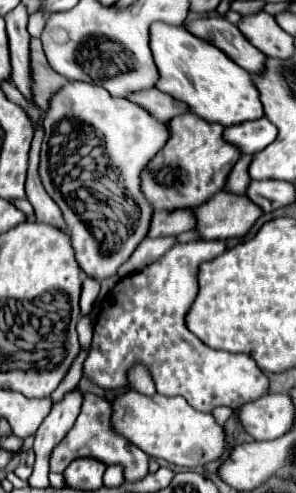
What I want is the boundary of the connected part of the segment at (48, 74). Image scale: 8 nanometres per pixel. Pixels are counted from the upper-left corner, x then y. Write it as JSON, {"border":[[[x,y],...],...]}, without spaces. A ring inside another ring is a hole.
{"border":[[[32,38],[32,72],[34,72],[34,84],[32,84],[32,96],[34,96],[34,102],[40,106],[40,110],[48,110],[48,102],[50,102],[52,94],[56,94],[56,90],[60,90],[62,86],[66,86],[70,80],[66,80],[64,76],[56,74],[56,72],[48,66],[48,60],[44,58],[42,42],[40,42],[38,38]]]}

